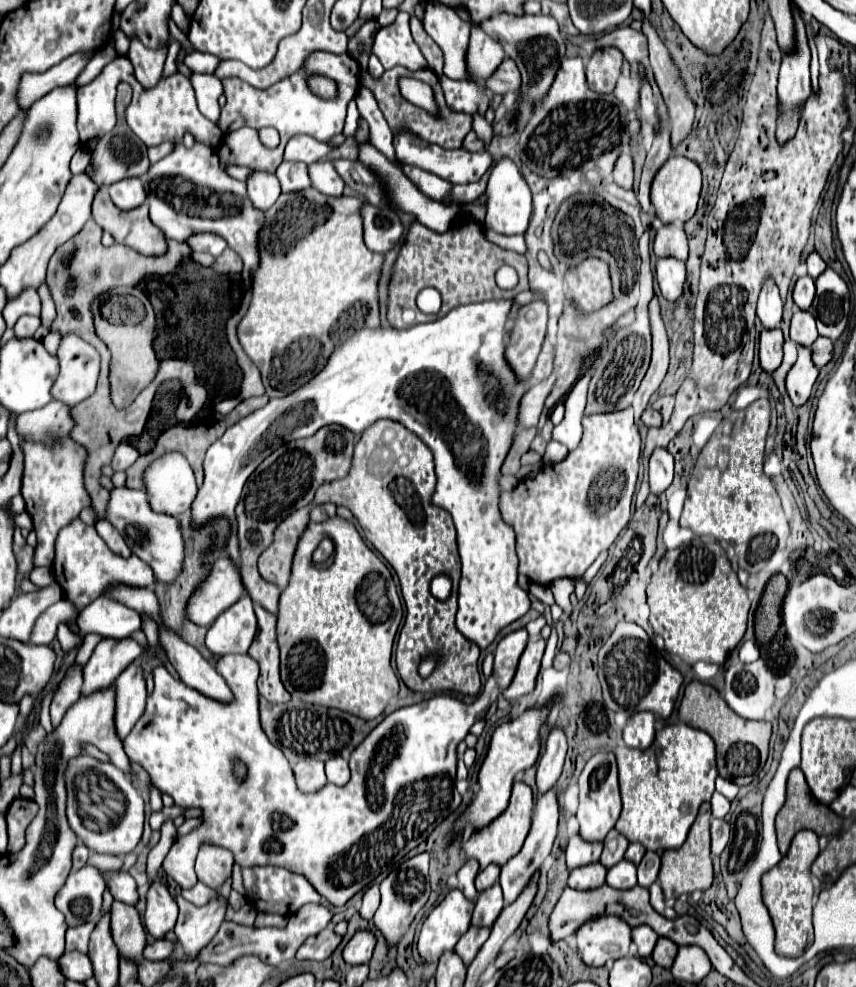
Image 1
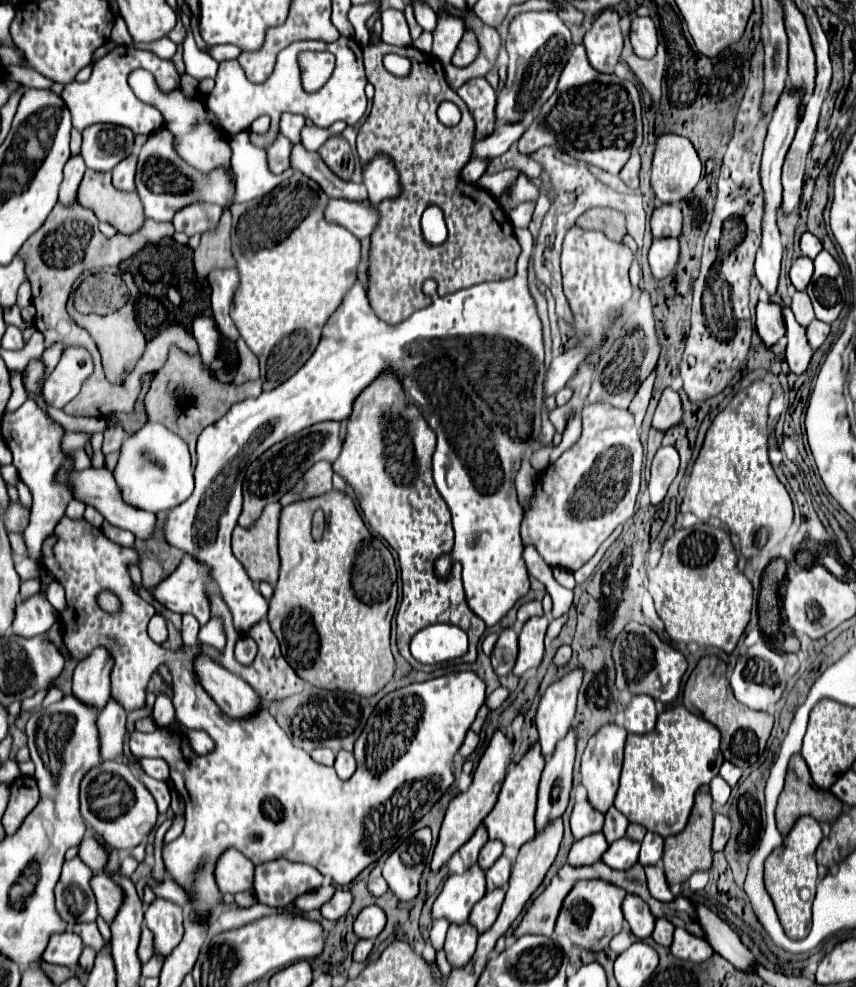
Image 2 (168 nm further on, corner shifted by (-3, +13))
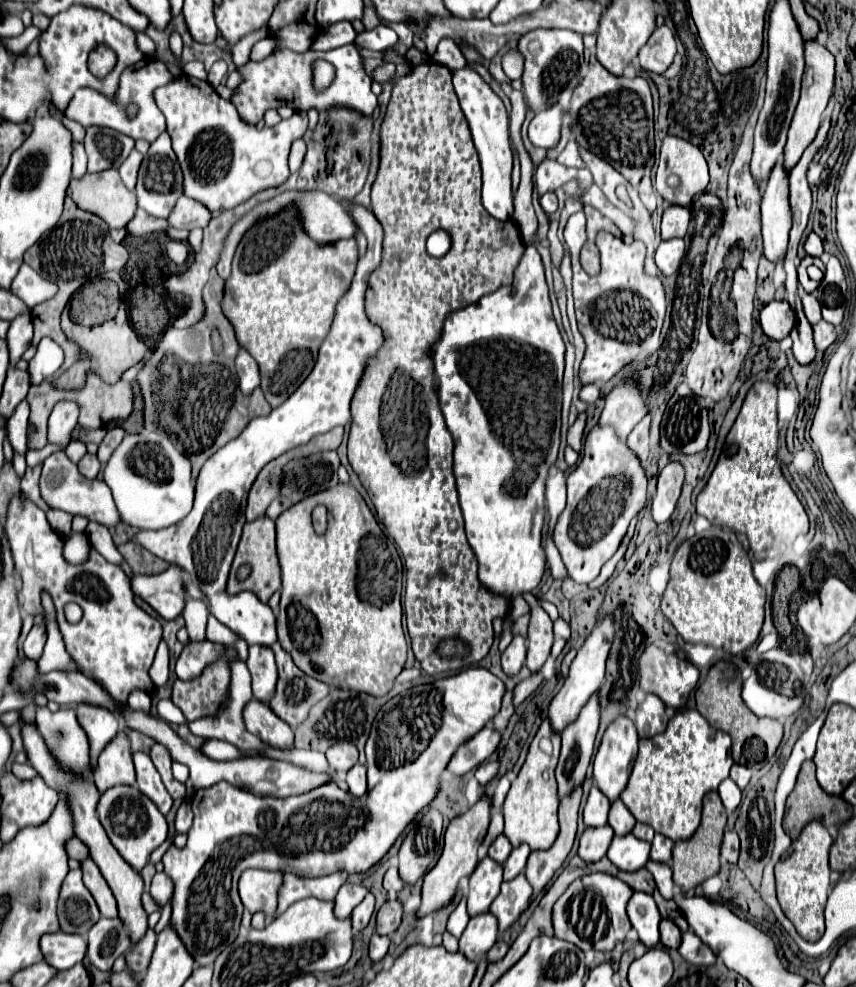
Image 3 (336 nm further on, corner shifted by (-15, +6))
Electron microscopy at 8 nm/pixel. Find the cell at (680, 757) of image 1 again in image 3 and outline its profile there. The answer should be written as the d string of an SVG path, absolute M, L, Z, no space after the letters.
M684 709L668 721L664 733L640 739L640 751L620 799L636 821L654 827L656 833L672 841L688 839L700 825L702 797L718 789L732 763L730 735L710 727L698 709Z

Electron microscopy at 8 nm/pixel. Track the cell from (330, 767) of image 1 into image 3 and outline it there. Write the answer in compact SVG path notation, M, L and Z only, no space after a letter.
M354 765L348 775L346 775L348 791L356 797L362 797L366 793L366 767L364 765Z

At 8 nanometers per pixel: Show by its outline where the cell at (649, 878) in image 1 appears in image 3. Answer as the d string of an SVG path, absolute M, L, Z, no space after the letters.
M654 835L652 849L650 849L650 859L660 861L660 863L668 863L672 859L672 847L674 847L674 841L670 841L664 835Z

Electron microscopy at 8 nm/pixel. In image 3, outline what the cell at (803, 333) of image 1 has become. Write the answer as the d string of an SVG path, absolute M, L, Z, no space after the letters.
M802 293L802 305L804 305L804 313L812 325L822 319L820 301L818 301L815 293Z

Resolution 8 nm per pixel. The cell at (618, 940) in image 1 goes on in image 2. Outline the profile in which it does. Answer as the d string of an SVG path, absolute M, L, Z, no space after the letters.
M582 880L582 882L578 882L564 900L564 906L562 906L558 922L556 922L556 934L568 936L576 946L582 946L588 952L604 950L610 944L610 940L618 932L622 932L624 896L626 896L626 892L622 888L608 884L604 880Z

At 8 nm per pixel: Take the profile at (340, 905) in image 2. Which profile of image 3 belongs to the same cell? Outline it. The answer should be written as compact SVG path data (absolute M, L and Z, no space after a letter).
M368 893L368 895L364 897L364 901L352 911L350 919L352 919L352 929L354 929L354 933L362 931L362 929L368 925L370 917L372 917L372 913L374 913L374 903L376 903L374 895Z

